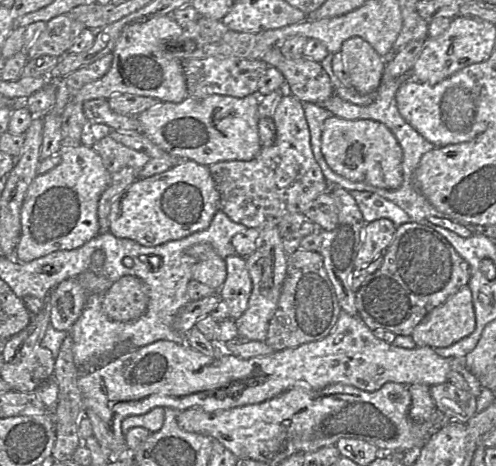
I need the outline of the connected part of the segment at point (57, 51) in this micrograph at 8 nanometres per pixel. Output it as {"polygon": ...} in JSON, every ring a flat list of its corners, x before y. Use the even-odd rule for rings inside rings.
{"polygon":[[67,14,56,16,46,23,45,30,25,50,27,61,45,55,62,57,85,29,81,22]]}

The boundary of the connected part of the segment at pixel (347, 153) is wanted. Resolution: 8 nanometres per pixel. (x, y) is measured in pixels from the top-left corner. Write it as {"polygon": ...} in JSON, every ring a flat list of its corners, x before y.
{"polygon":[[328,118,322,129,321,152,336,174,352,182,387,190,395,190,403,182,403,151,394,134,380,122]]}

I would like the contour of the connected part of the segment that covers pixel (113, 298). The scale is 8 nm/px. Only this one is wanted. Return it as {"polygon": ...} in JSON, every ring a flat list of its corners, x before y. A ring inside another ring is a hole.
{"polygon":[[126,275,113,283,103,294,102,309,117,322,130,322,141,317,148,304,148,290,144,282]]}

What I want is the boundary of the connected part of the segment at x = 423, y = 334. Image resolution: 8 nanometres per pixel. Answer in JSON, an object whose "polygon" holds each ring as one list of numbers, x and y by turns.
{"polygon":[[467,284,428,313,411,336,418,347,444,348,470,335,475,326,472,292]]}

